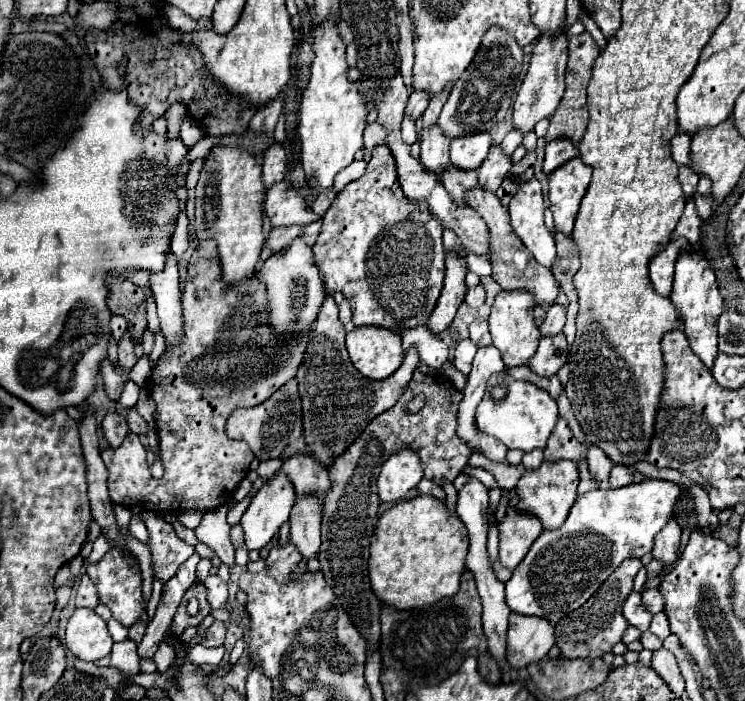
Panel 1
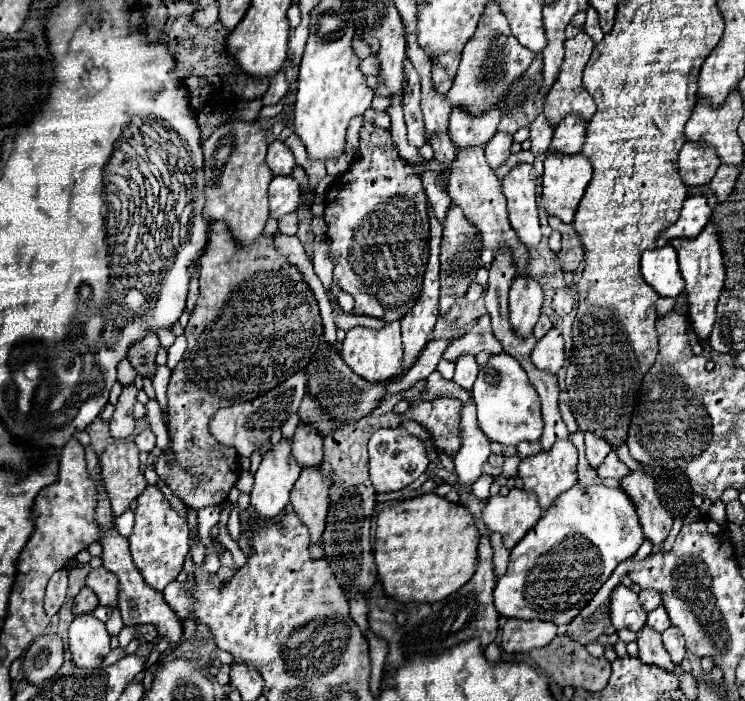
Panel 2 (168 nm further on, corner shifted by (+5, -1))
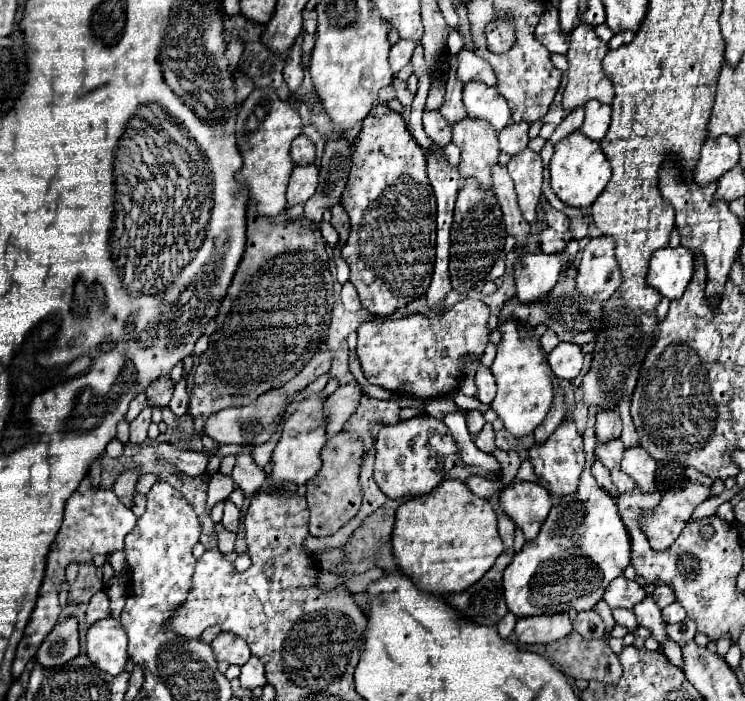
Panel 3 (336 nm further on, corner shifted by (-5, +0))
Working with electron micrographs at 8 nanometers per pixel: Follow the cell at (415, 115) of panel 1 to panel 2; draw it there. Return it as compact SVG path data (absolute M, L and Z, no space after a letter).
M434 62L434 66L432 66L432 78L434 78L436 92L440 92L440 94L446 94L450 90L450 84L454 84L454 78L450 78L448 72L444 70L444 66L440 66L438 62Z

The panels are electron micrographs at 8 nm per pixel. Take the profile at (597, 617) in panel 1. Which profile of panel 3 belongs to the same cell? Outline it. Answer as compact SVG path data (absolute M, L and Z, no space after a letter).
M686 483L682 489L664 491L658 507L640 519L640 527L644 527L650 545L660 551L672 545L684 525L690 521L696 505L700 505L708 497L710 489L700 483Z

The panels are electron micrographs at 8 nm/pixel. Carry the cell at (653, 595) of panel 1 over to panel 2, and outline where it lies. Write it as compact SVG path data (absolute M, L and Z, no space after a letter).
M642 590L638 596L640 596L640 604L642 604L642 608L646 612L650 612L650 610L654 610L654 608L658 608L662 604L660 592L656 592L656 590Z

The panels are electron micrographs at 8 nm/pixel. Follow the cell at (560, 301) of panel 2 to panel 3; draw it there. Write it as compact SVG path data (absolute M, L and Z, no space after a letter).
M608 237L592 239L578 265L576 291L590 301L606 301L620 287L620 267L614 259L614 243Z

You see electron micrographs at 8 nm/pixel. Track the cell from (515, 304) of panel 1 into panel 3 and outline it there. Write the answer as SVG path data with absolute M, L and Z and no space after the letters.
M528 253L516 267L516 297L530 305L546 297L558 283L560 267L574 257L563 254Z

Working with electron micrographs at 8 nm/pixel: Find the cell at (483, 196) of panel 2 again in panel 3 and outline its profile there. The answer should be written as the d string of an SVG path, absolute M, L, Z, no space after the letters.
M462 119L452 129L452 143L460 147L458 171L462 177L474 177L484 191L492 189L492 167L498 163L498 135L476 119Z

